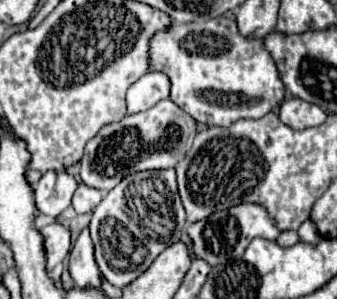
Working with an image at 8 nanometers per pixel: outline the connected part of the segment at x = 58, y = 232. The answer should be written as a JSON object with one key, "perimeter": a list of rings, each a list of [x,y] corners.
{"perimeter":[[[51,223],[39,229],[43,241],[45,241],[45,255],[47,255],[47,269],[53,269],[55,265],[59,265],[69,249],[71,249],[71,235],[69,229],[65,229],[59,223]]]}

